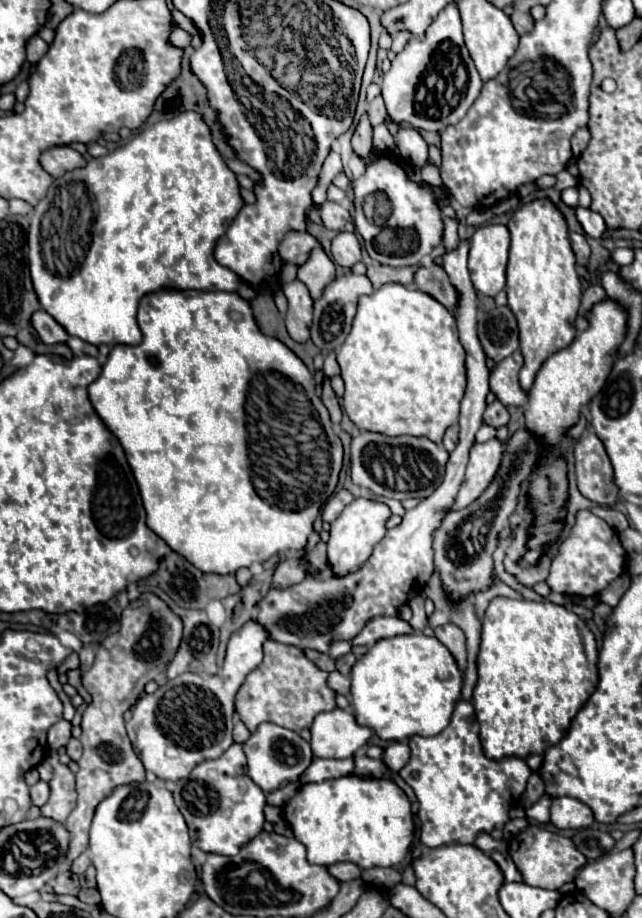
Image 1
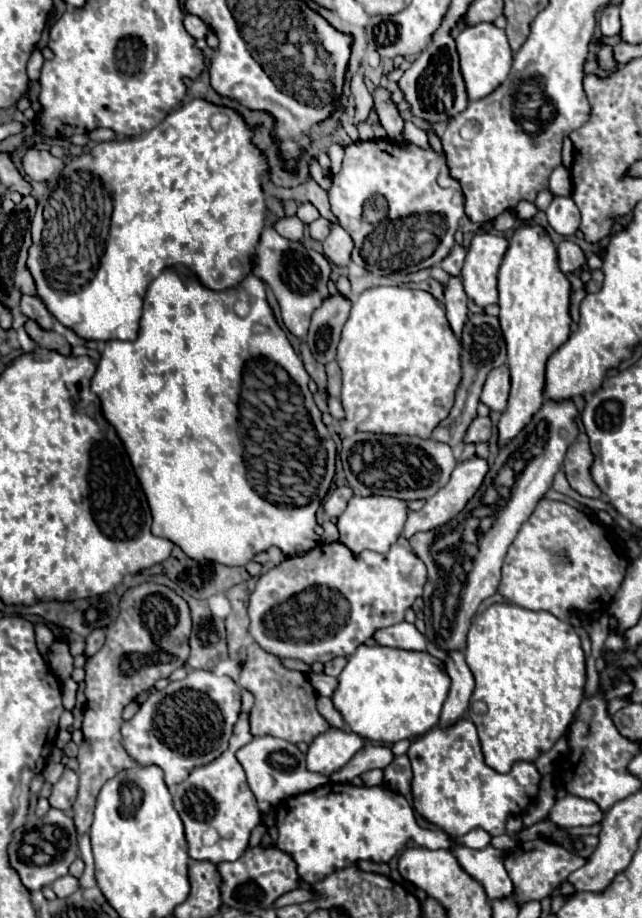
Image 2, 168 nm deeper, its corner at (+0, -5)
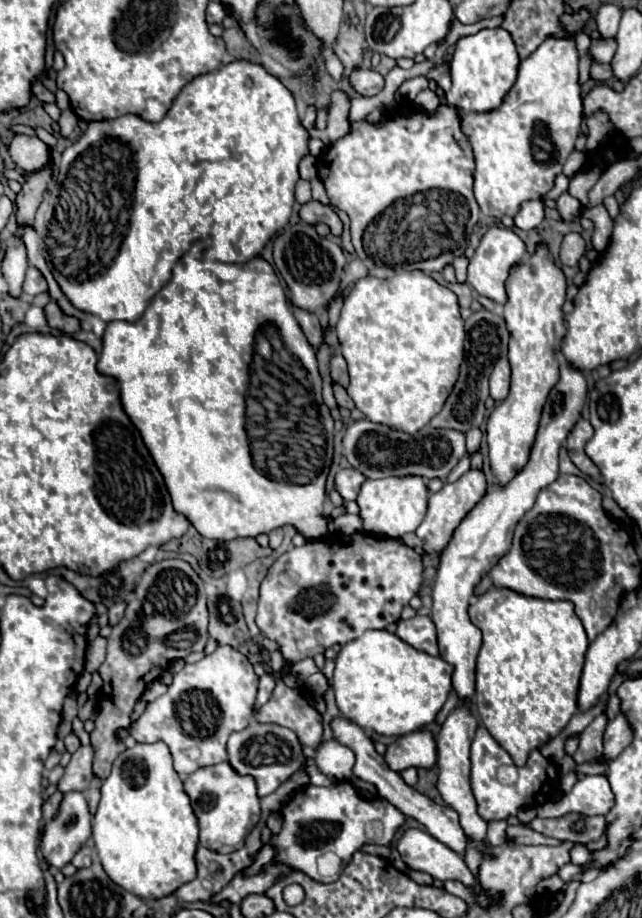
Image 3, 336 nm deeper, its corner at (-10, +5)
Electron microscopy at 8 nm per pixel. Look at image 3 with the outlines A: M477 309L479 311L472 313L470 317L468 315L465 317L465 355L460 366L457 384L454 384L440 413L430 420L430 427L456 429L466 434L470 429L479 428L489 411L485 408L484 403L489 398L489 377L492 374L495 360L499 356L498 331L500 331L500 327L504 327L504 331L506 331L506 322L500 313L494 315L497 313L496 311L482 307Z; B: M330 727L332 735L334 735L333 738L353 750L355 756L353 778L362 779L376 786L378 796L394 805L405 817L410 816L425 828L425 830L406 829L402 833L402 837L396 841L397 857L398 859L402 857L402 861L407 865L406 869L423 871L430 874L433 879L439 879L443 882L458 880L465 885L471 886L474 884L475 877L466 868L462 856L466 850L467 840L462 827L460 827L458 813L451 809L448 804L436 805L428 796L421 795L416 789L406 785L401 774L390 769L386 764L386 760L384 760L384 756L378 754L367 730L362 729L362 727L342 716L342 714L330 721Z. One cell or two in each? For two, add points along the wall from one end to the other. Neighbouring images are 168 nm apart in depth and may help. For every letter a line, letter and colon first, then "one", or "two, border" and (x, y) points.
A: one
B: two, border (425, 830), (443, 843), (461, 855)

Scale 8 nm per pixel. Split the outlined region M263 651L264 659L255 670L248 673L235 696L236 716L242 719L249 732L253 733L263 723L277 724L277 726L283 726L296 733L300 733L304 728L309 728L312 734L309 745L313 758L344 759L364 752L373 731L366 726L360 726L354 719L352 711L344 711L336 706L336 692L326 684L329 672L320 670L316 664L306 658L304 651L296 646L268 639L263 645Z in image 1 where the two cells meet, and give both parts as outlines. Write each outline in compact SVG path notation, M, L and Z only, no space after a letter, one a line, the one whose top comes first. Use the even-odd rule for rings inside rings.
M268 639L263 645L263 651L264 659L255 670L248 673L235 696L236 716L242 719L249 732L253 733L263 723L271 723L300 733L302 729L312 727L314 718L318 714L331 712L337 707L335 701L336 692L326 684L329 672L323 672L316 664L308 660L302 649Z
M336 707L314 718L309 745L313 758L344 759L364 752L373 731L360 726L352 711Z

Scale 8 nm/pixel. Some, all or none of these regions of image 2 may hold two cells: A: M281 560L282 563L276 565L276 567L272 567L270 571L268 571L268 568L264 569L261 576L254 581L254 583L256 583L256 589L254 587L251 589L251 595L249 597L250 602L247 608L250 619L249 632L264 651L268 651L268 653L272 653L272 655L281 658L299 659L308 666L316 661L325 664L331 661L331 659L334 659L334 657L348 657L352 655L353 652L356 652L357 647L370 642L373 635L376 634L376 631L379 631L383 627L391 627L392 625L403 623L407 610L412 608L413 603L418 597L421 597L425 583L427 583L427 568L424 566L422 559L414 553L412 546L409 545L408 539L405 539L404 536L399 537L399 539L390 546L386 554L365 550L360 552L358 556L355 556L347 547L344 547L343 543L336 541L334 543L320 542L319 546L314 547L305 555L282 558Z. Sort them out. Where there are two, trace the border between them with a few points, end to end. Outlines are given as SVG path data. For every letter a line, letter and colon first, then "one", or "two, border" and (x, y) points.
A: one

